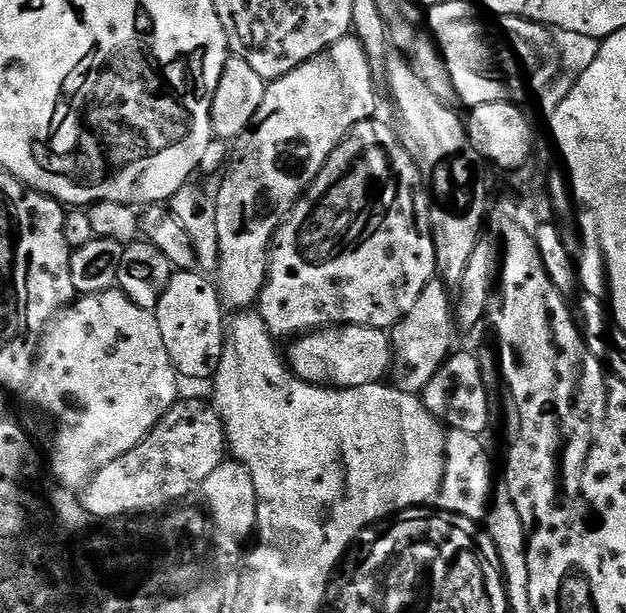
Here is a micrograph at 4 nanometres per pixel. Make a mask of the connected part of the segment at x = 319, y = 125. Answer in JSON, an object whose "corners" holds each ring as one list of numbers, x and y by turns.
{"corners":[[349,35,343,37,338,43,334,43,330,48,319,53,316,57,311,57,306,63,302,63,294,71,290,71,285,77,280,77,277,81,271,82,271,84,265,88,262,107,258,107,258,115,254,115,254,119,252,120,252,124,248,126,248,130,235,138,234,148,231,150,226,162,226,168,219,178,219,180,221,179,220,190,215,190,214,193,216,199,216,222,218,223,218,251,220,252,220,264,218,266,220,281,218,280,218,288,220,291,220,300,229,310,244,311,257,304,260,292,264,290,264,280,268,277,268,255,272,239,275,237,277,229,283,225,297,201,304,196,304,192,308,189,309,185,312,184,313,179,320,174,322,167,330,159,330,155,338,148,341,141,351,133,352,128,358,123,377,116,376,85,378,85,377,78,372,75,372,68,366,59,366,53,363,47,361,47,355,36]]}

